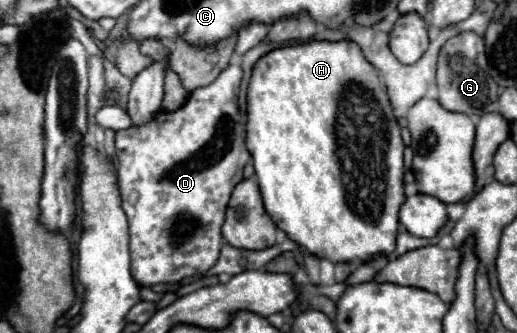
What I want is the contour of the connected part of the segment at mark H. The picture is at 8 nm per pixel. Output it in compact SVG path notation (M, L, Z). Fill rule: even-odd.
M341 40L341 42L307 42L301 46L287 46L287 48L277 48L263 56L255 68L253 76L249 82L249 92L247 92L247 138L245 144L253 156L253 166L255 166L255 176L261 188L263 204L271 220L275 222L277 228L281 228L295 244L303 246L309 254L317 258L325 258L331 262L351 262L351 260L361 260L367 262L371 256L385 254L389 256L395 250L397 234L399 234L399 208L405 202L405 186L403 186L403 140L401 140L401 128L391 112L389 96L385 88L379 82L377 70L365 60L361 48L355 42Z

